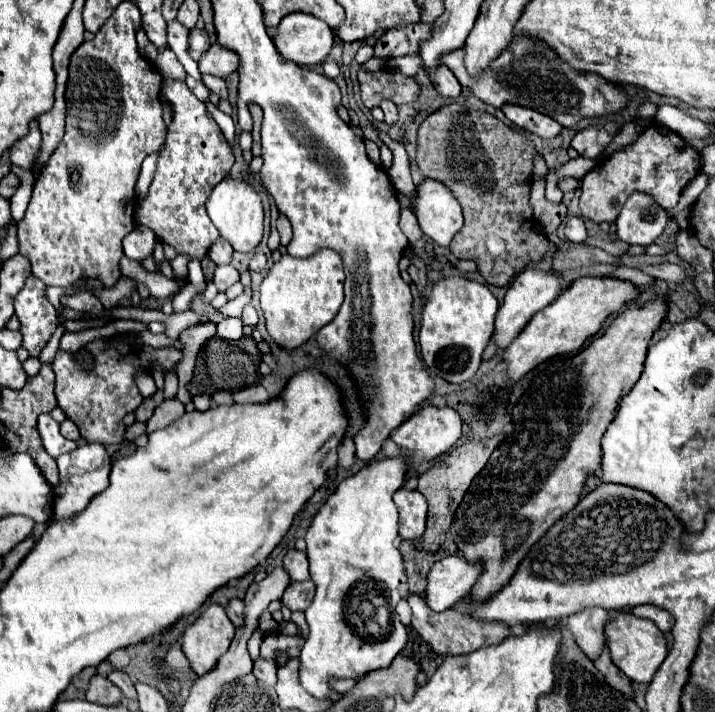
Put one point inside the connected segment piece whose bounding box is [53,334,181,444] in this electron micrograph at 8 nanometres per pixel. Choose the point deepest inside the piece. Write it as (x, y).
(97, 399)

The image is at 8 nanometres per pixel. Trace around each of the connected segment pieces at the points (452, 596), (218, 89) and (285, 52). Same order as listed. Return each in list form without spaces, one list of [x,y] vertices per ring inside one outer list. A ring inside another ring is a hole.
[[[453,554],[429,570],[427,576],[427,604],[435,612],[443,612],[447,608],[453,608],[455,602],[469,596],[469,590],[477,582],[477,578],[483,572],[483,560],[471,562],[463,554]]]
[[[202,74],[202,81],[212,92],[221,99],[228,99],[228,90],[224,79],[212,79],[211,75]]]
[[[293,12],[281,20],[273,38],[279,54],[301,66],[325,62],[333,48],[333,30],[315,16]]]

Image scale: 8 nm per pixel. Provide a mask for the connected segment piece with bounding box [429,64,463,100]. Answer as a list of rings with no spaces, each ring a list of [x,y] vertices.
[[[441,64],[441,68],[437,68],[437,72],[429,72],[429,78],[431,78],[435,90],[437,90],[443,98],[453,98],[453,100],[459,98],[463,86],[461,86],[459,80],[455,78],[455,74],[449,72],[447,66]]]

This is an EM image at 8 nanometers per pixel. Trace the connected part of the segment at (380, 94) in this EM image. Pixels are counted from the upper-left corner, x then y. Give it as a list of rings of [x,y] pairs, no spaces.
[[[359,70],[359,86],[361,86],[361,100],[367,108],[375,108],[381,100],[391,98],[397,106],[411,102],[419,94],[419,86],[415,78],[405,78],[393,70],[379,70],[379,72],[363,72]]]

